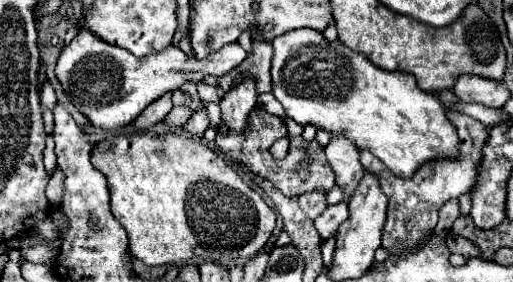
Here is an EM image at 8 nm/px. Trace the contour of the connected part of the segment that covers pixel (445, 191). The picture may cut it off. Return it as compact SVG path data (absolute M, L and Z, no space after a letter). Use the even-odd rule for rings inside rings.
M441 91L437 93L437 97L441 99L447 117L451 117L451 121L457 127L459 139L461 139L461 157L455 161L433 161L429 165L425 165L425 169L419 169L411 179L399 179L395 177L391 171L385 169L385 165L381 161L377 161L377 157L373 157L369 151L361 151L361 163L367 171L375 173L381 181L381 189L383 193L389 197L389 209L387 209L387 223L383 229L383 249L387 249L389 255L405 255L411 253L413 249L417 249L417 245L425 243L423 239L427 239L435 225L437 225L437 213L443 207L445 201L459 197L463 193L467 193L471 189L471 185L475 183L475 167L479 163L479 159L483 157L481 153L481 145L485 143L487 137L487 127L463 113L455 113L449 111L451 103L457 103L457 97L451 91Z

